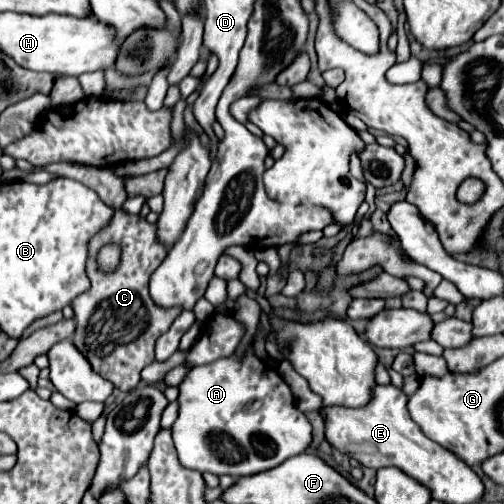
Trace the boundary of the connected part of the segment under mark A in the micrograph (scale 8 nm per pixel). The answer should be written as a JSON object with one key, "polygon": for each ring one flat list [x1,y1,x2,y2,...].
{"polygon":[[253,346,245,348,241,356,231,354,231,358,219,358,187,372,185,380,179,384,179,418,175,420,171,432,179,452,179,462,185,468,199,470,201,474,211,472,215,476,229,474,235,478,271,470,287,458,301,454,311,442,311,424,295,406,291,388,275,368,269,368,255,354]]}

